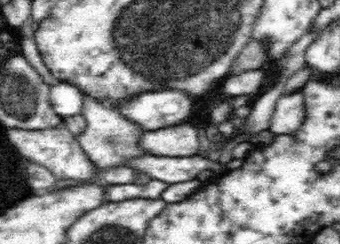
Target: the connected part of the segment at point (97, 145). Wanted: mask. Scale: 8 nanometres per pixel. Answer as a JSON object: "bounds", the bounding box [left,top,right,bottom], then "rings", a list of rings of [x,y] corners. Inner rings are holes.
{"bounds":[76,93,147,173],"rings":[[[83,93],[82,116],[86,120],[86,128],[81,134],[76,135],[76,140],[81,149],[88,155],[89,160],[97,165],[99,173],[111,167],[126,166],[126,162],[133,157],[147,155],[139,147],[140,136],[145,130],[138,124],[125,119],[119,111],[105,107],[95,98]]]}

